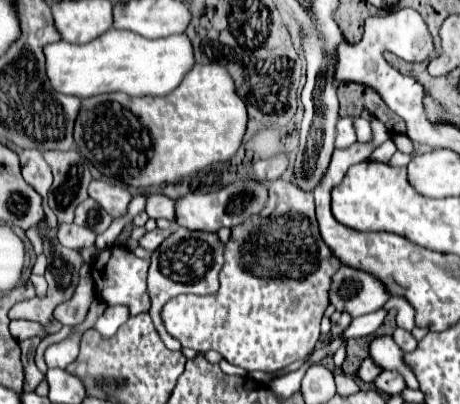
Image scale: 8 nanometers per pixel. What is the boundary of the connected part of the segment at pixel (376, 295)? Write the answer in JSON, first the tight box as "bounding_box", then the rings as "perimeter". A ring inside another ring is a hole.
{"bounding_box":[329,265,391,317],"perimeter":[[[343,265],[339,273],[335,273],[329,293],[337,311],[347,311],[351,317],[361,317],[381,309],[389,297],[391,295],[383,281],[363,269],[351,269],[349,265]]]}

